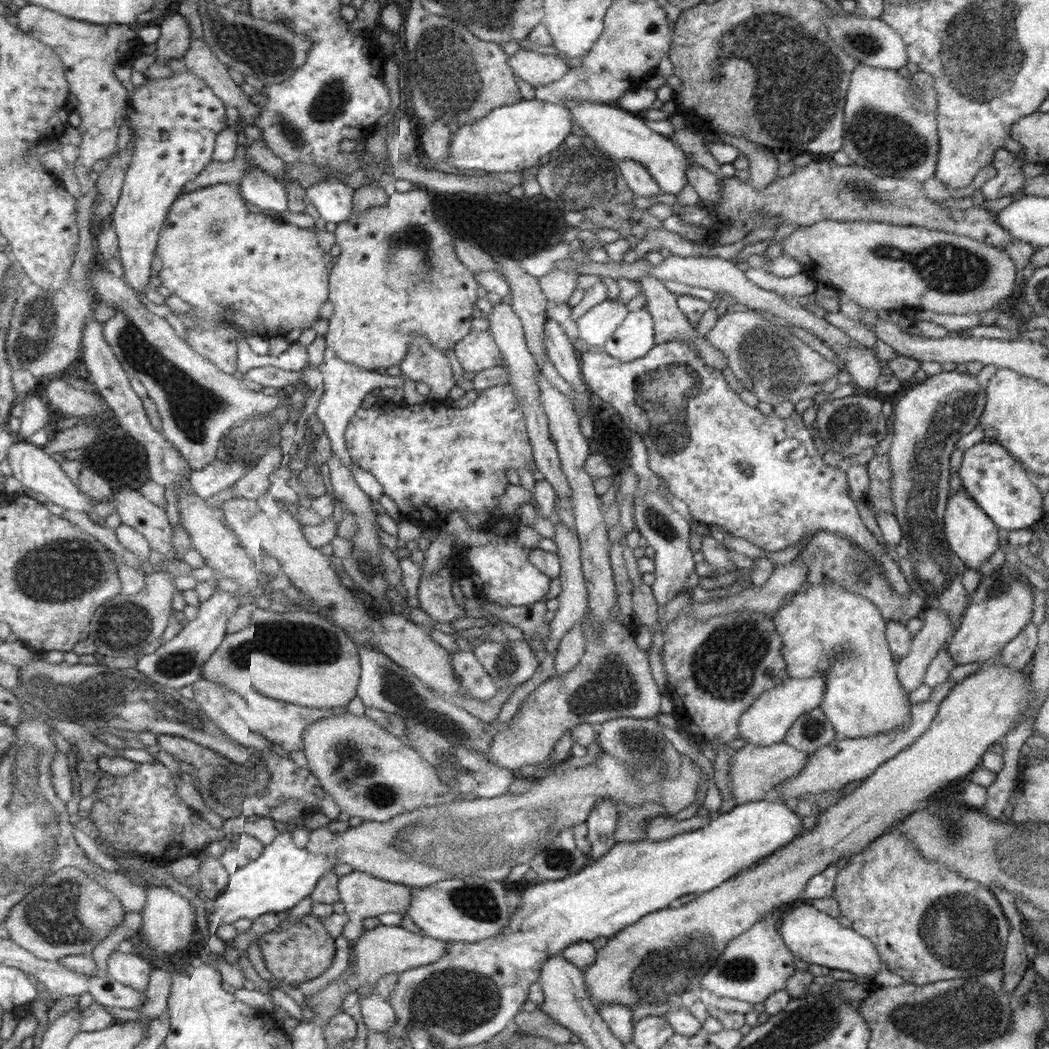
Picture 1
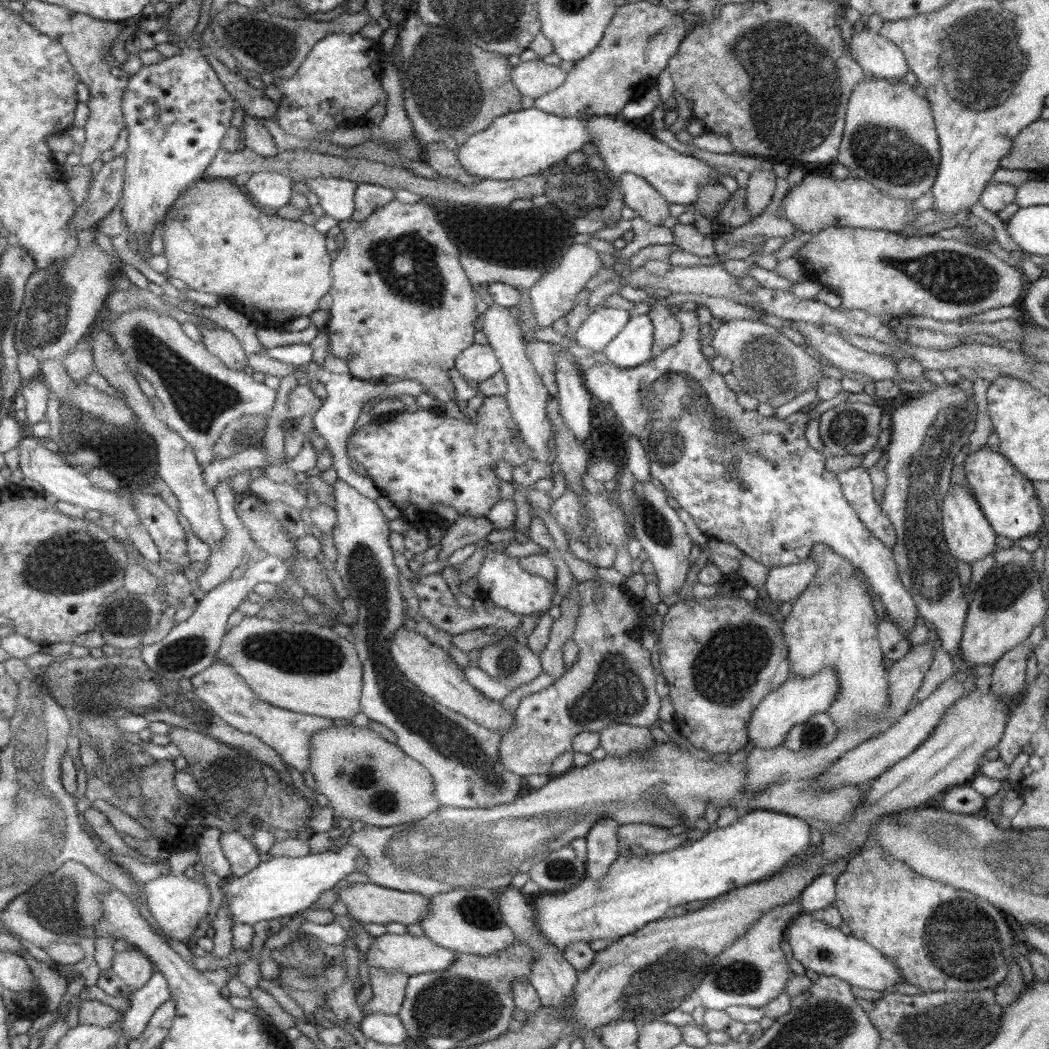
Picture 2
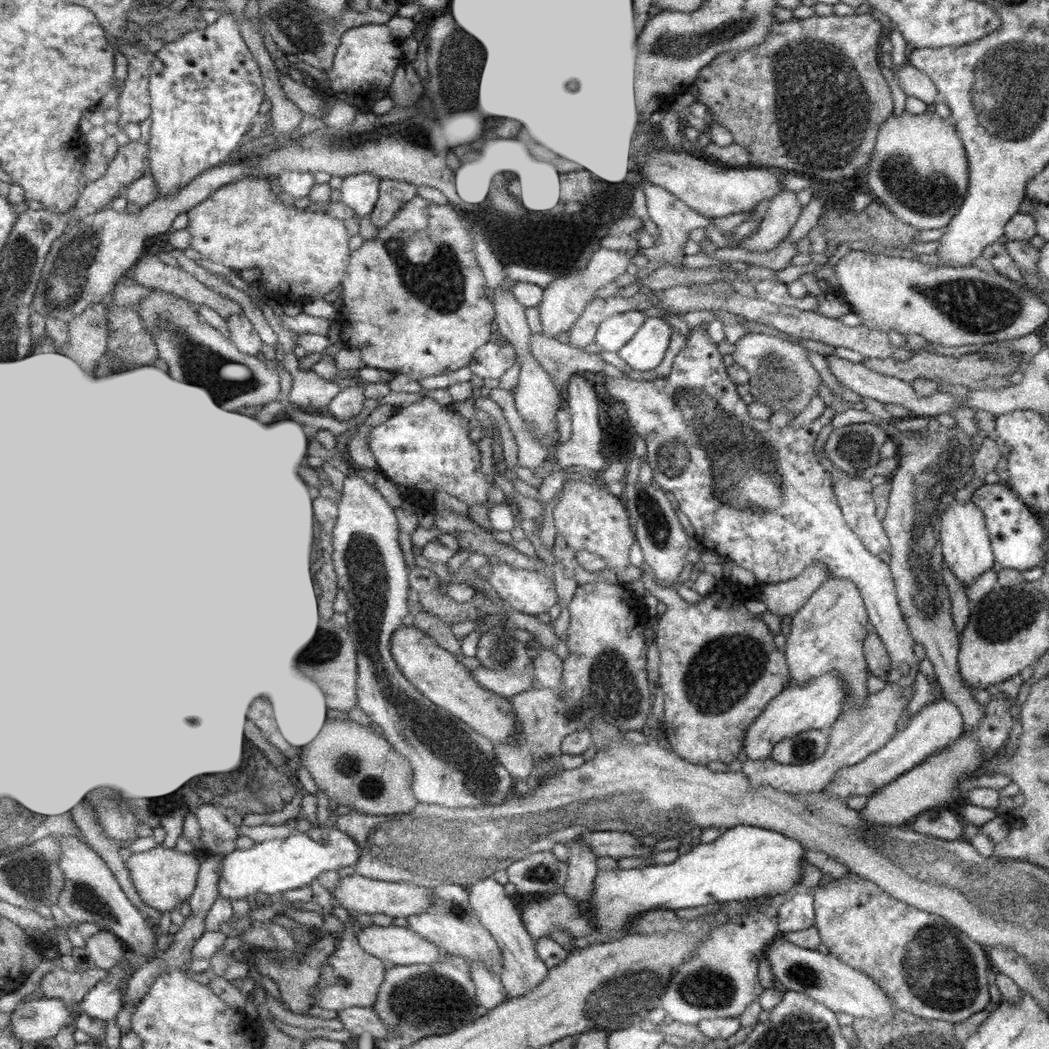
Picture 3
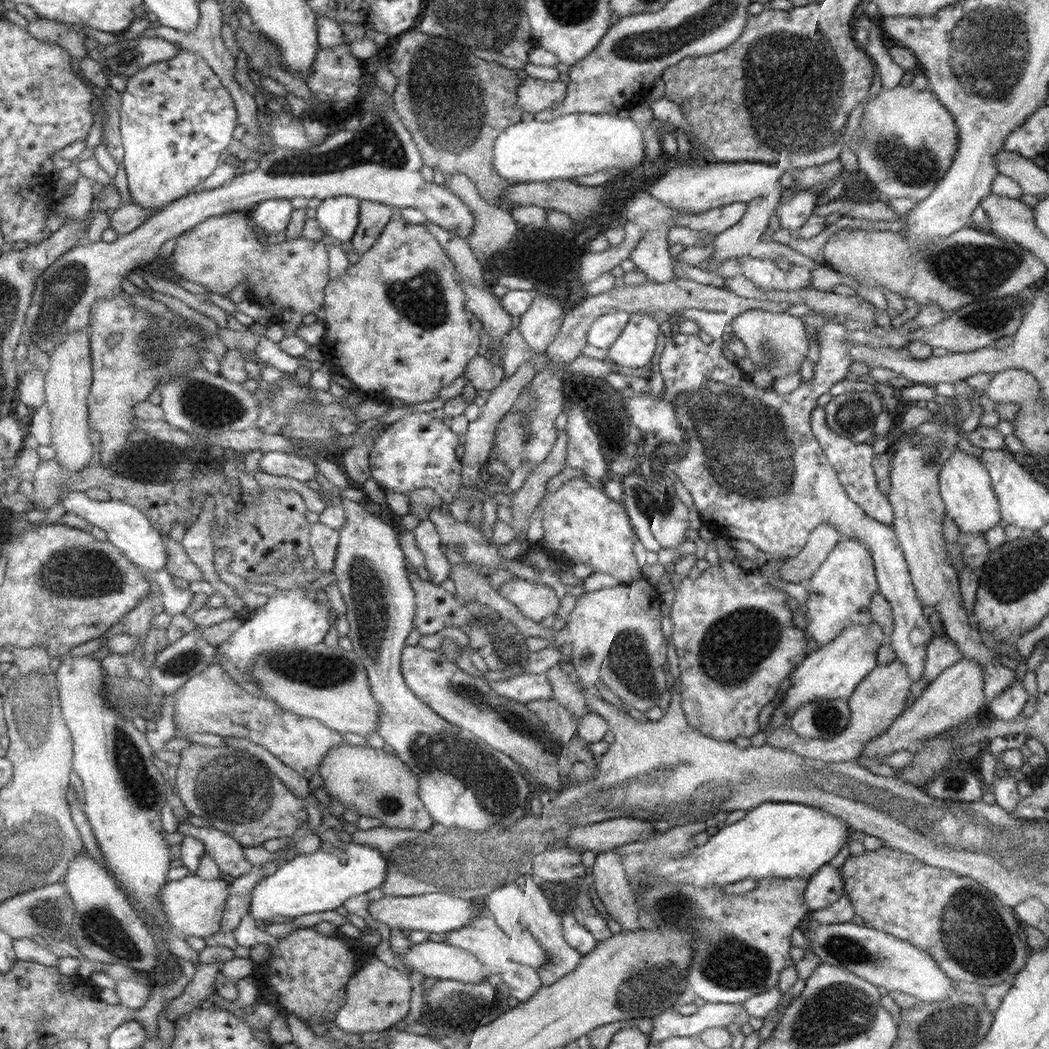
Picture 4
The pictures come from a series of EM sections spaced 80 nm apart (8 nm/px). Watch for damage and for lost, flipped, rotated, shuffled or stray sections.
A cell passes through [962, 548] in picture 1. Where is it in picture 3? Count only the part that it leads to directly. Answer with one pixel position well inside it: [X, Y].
[967, 553]

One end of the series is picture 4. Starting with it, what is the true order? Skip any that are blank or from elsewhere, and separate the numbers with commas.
4, 3, 2, 1

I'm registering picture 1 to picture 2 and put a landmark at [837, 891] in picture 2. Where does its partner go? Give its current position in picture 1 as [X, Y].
[839, 883]

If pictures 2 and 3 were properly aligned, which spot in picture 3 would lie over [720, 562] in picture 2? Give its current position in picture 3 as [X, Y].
[717, 575]

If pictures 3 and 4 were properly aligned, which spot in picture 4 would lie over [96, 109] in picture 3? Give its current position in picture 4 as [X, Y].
[67, 146]

